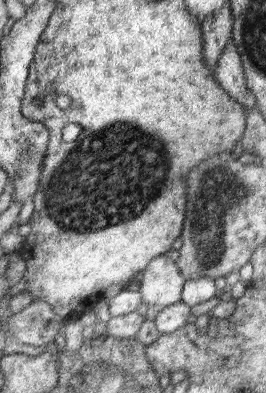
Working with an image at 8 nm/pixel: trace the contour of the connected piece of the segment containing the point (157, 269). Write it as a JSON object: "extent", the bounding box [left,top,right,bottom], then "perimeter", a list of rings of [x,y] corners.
{"extent":[138,255,184,306],"perimeter":[[[160,255],[152,259],[138,282],[142,300],[148,305],[171,306],[182,300],[184,289],[184,277],[176,262]]]}

